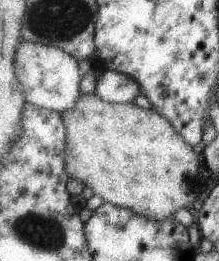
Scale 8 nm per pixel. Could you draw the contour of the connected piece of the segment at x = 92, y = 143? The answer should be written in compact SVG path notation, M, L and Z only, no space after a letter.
M96 93L82 94L77 107L65 111L63 119L68 127L67 171L71 179L90 187L105 202L131 208L149 219L165 221L199 199L199 191L189 187L187 193L187 179L191 181L191 177L201 175L203 157L199 149L175 129L173 121L155 108L144 109L134 102L111 103Z

